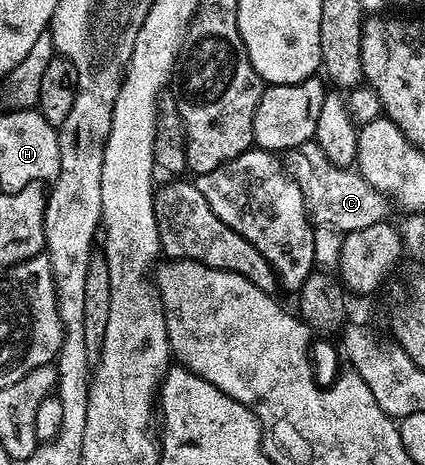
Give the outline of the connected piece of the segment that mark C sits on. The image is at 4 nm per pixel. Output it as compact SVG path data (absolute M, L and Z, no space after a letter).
M310 140L291 148L284 155L283 161L290 178L295 184L299 184L305 209L318 227L348 232L368 228L371 224L379 224L390 217L390 199L376 190L356 169L331 164L331 160L327 160L327 156L323 156L323 152L317 147L316 141Z

